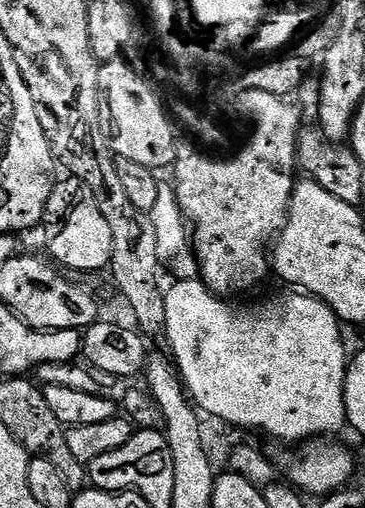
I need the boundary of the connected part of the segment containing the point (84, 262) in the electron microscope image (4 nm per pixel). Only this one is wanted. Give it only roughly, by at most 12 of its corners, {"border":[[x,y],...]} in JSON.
{"border":[[72,176],[46,204],[47,251],[66,271],[112,259],[112,231]]}

